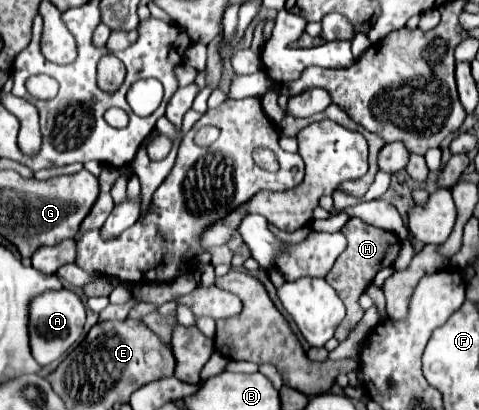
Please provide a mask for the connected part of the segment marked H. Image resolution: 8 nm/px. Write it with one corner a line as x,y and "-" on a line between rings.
349,218
349,222
341,228
341,234
347,238
347,248
337,258
337,262
333,264
333,268
329,270
325,280
335,288
335,292
339,294
339,298
343,300
343,304
347,308
347,316
339,324
339,328
355,328
361,322
361,318
363,318
363,310
357,304
359,296
373,282
373,278
375,278
379,268
393,266
393,262
395,262
395,258
397,258
397,254
401,250
401,240
393,232
369,226
363,220
359,220
359,218

